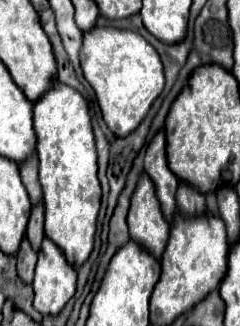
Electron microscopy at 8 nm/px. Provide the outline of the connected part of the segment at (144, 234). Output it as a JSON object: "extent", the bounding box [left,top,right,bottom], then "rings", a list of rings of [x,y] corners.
{"extent":[128,172,170,260],"rings":[[[146,172],[140,174],[138,184],[134,188],[134,196],[130,198],[128,210],[128,228],[130,238],[150,250],[158,260],[166,248],[170,224],[166,222],[160,202],[154,192],[154,182]]]}

